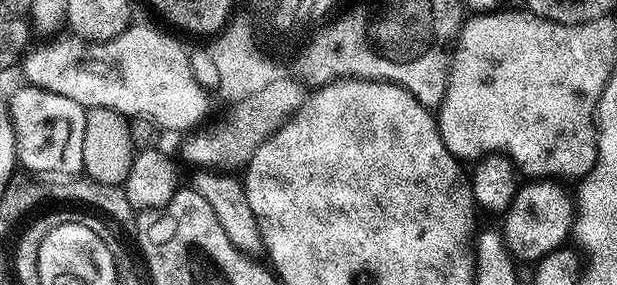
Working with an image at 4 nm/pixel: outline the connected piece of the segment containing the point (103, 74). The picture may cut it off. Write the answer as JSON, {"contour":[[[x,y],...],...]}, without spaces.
{"contour":[[[136,22],[113,40],[91,44],[79,38],[67,38],[68,40],[57,39],[55,42],[45,43],[48,45],[42,48],[33,47],[22,60],[24,76],[28,79],[25,81],[33,88],[62,94],[62,98],[78,102],[85,110],[109,108],[129,118],[140,116],[152,119],[161,130],[169,128],[172,132],[185,133],[199,125],[200,118],[207,114],[209,93],[202,86],[198,86],[194,70],[190,70],[190,52],[175,40],[175,35],[164,32],[159,32],[148,24]]]}

